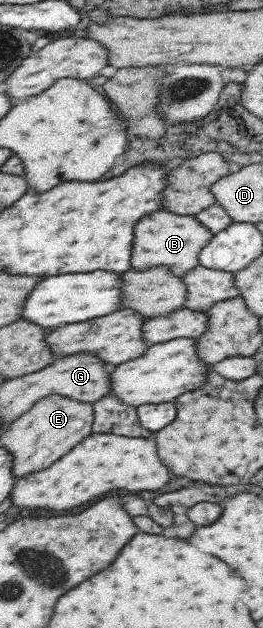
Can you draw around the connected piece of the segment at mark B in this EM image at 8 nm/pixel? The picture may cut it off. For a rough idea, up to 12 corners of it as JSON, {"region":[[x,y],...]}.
{"region":[[158,211],[136,227],[132,268],[202,266],[215,234],[194,215]]}

